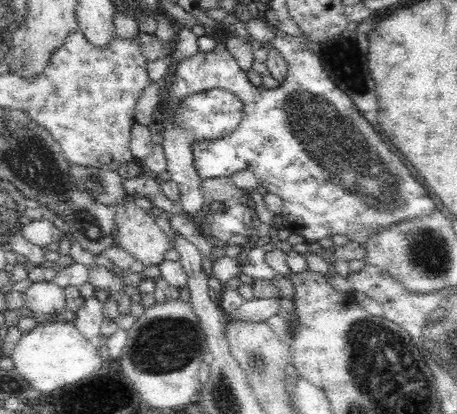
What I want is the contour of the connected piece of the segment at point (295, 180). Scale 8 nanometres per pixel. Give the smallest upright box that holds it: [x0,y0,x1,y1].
[167,28,438,244]

